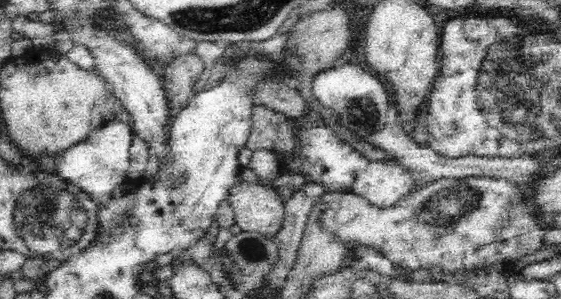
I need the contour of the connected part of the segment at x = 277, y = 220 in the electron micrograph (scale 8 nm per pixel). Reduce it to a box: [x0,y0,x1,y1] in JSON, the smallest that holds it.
[226,180,284,237]

